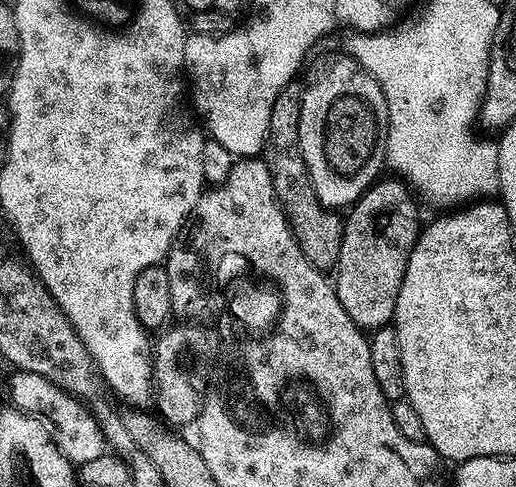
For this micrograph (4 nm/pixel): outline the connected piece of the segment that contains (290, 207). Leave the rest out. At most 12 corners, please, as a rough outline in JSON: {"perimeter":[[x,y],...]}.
{"perimeter":[[303,85],[269,114],[261,157],[314,269],[339,264],[344,218],[321,203],[299,149]]}

